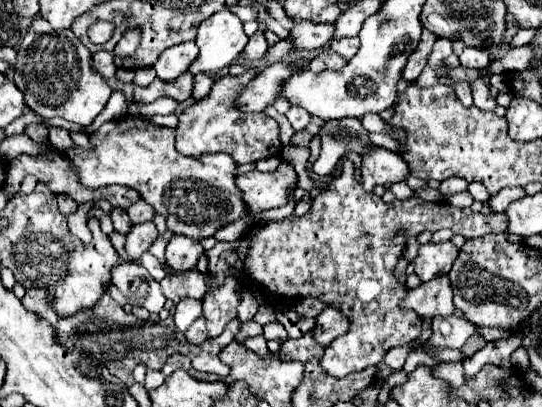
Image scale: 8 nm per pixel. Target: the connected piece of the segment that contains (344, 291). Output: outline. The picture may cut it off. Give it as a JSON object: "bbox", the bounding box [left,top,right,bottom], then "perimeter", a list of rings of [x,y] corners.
{"bbox":[205,160,507,378],"perimeter":[[[345,160],[341,176],[331,182],[329,190],[313,198],[311,210],[307,214],[303,216],[291,214],[279,222],[271,220],[261,228],[259,224],[255,224],[243,238],[235,242],[217,242],[211,250],[207,250],[205,256],[209,260],[209,274],[213,276],[213,282],[209,286],[219,288],[223,286],[225,278],[231,276],[231,272],[235,278],[239,278],[243,270],[245,276],[253,280],[253,284],[265,288],[273,296],[279,296],[279,300],[283,302],[293,302],[297,300],[297,296],[313,296],[323,300],[325,304],[331,304],[333,308],[339,308],[339,312],[349,318],[351,328],[325,348],[321,366],[327,374],[343,378],[351,372],[365,370],[367,366],[377,366],[391,348],[409,344],[415,338],[419,338],[421,318],[413,310],[399,308],[399,302],[407,294],[407,288],[403,288],[393,278],[393,270],[405,250],[409,236],[419,236],[423,230],[437,232],[441,228],[449,228],[453,230],[453,234],[461,234],[465,238],[479,238],[485,234],[505,232],[507,216],[481,214],[473,212],[471,208],[453,208],[447,202],[425,202],[417,196],[385,204],[379,196],[375,196],[373,192],[365,192],[361,184],[353,180],[353,162]]]}

